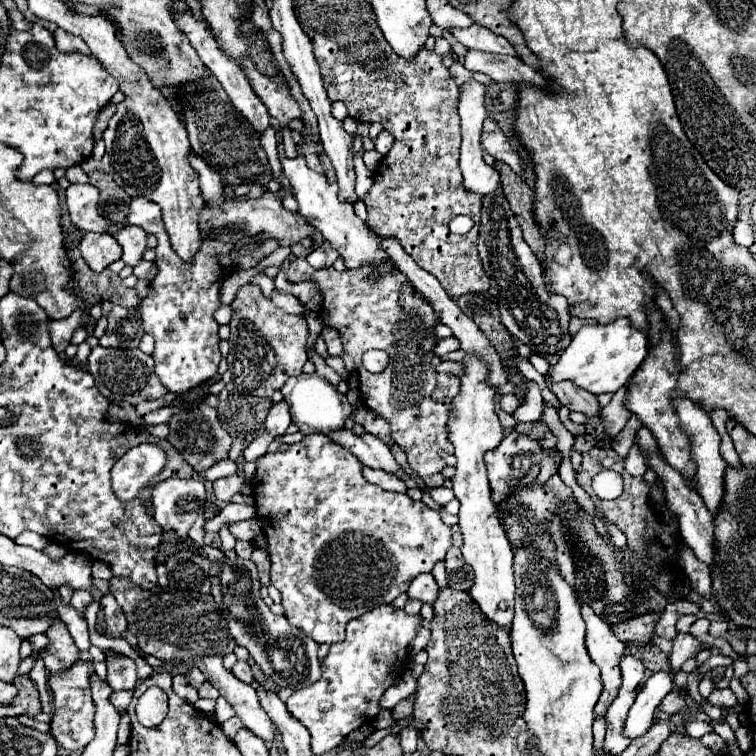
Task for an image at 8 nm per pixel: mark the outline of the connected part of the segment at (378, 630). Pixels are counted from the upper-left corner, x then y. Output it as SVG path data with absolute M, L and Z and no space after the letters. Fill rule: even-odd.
M390 605L368 611L362 619L348 623L346 641L332 645L328 657L322 661L322 679L308 689L292 693L286 701L288 713L310 731L312 753L320 755L338 747L350 731L376 719L382 693L404 673L408 645L416 637L420 621L420 615L412 617L404 609Z

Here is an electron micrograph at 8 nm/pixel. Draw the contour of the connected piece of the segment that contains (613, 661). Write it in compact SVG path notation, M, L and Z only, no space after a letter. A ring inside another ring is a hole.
M582 603L582 617L586 624L585 643L592 661L602 669L602 681L604 681L604 691L594 707L594 715L602 717L606 715L610 703L616 699L622 675L618 667L618 659L622 657L624 643L616 639L612 633L610 625L602 621L590 607Z

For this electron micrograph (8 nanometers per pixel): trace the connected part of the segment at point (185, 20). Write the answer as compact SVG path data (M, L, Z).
M188 9L188 11L176 11L174 23L176 23L178 29L188 37L188 41L192 43L192 47L194 47L196 53L200 55L202 63L204 63L204 65L214 73L214 77L222 83L222 87L224 87L224 91L228 93L228 97L230 97L230 101L234 103L234 107L254 125L254 129L256 129L258 133L264 131L264 129L270 125L270 115L268 115L264 103L258 99L258 95L254 95L254 91L252 91L252 87L250 87L250 81L246 79L244 69L242 69L230 55L226 55L224 49L218 45L216 37L212 35L210 27L206 25L206 21L204 21L202 17L196 17L196 15Z

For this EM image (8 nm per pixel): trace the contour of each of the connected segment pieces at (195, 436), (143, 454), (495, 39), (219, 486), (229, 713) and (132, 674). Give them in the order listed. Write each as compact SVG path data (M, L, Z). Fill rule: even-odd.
M194 401L190 405L180 405L176 409L176 413L170 417L168 427L170 427L170 435L166 439L188 461L188 465L194 471L206 471L212 465L216 465L218 461L228 457L232 437L220 427L220 421L216 417L216 409L210 407L208 403Z
M142 443L132 447L112 469L112 487L118 499L134 499L146 483L166 465L166 455L158 445Z
M472 23L470 27L464 27L464 29L452 27L450 33L462 45L466 45L468 49L478 49L478 51L488 51L488 53L502 53L502 55L512 55L512 57L516 55L514 47L508 43L508 39L494 35L490 29L486 29L478 23Z
M228 475L228 477L222 477L222 479L216 479L214 481L214 495L218 501L230 501L232 495L240 493L242 487L246 485L248 481L242 477L242 475Z
M219 697L215 705L215 718L217 723L222 724L233 716L235 716L235 712L230 704L223 697Z
M114 655L114 659L106 659L108 663L108 677L106 681L110 683L110 687L114 691L134 691L138 677L136 677L136 665L132 659L122 657L122 655Z

